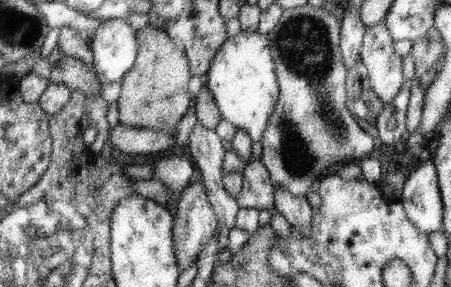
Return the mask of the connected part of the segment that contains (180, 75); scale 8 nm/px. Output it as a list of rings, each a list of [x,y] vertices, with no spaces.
[[[148,24],[137,35],[137,63],[120,82],[122,89],[117,102],[119,123],[128,127],[173,133],[179,120],[189,110],[191,102],[191,94],[187,92],[187,84],[191,78],[190,62],[187,62],[183,45],[162,28]]]

